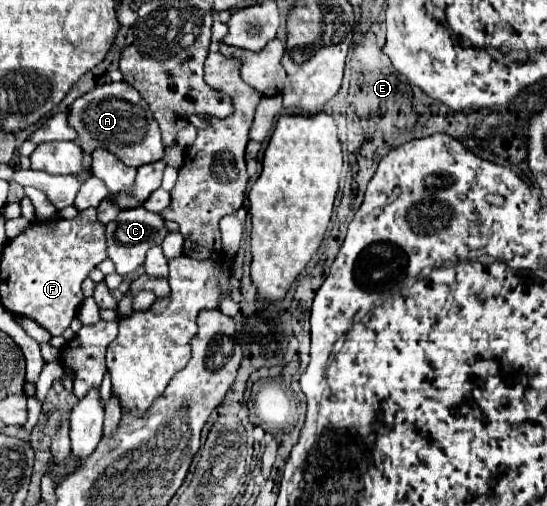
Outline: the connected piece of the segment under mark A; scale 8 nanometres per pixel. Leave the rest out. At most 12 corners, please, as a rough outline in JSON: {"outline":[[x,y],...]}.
{"outline":[[126,81],[76,99],[70,125],[90,155],[130,167],[164,159],[158,123]]}

